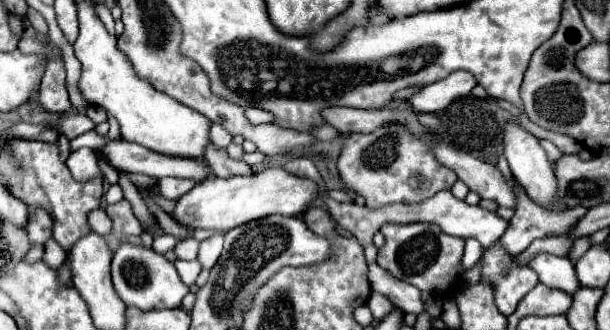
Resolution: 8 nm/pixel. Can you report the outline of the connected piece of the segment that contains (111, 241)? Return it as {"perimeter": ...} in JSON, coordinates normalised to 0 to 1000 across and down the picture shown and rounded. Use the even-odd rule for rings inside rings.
{"perimeter":[[[202,606],[202,612],[192,612],[185,624],[175,624],[172,636],[175,636],[175,648],[179,648],[182,673],[185,673],[182,709],[169,715],[182,764],[189,764],[195,752],[198,721],[205,721],[205,715],[231,715],[234,709],[231,673],[221,661],[211,612]]]}

